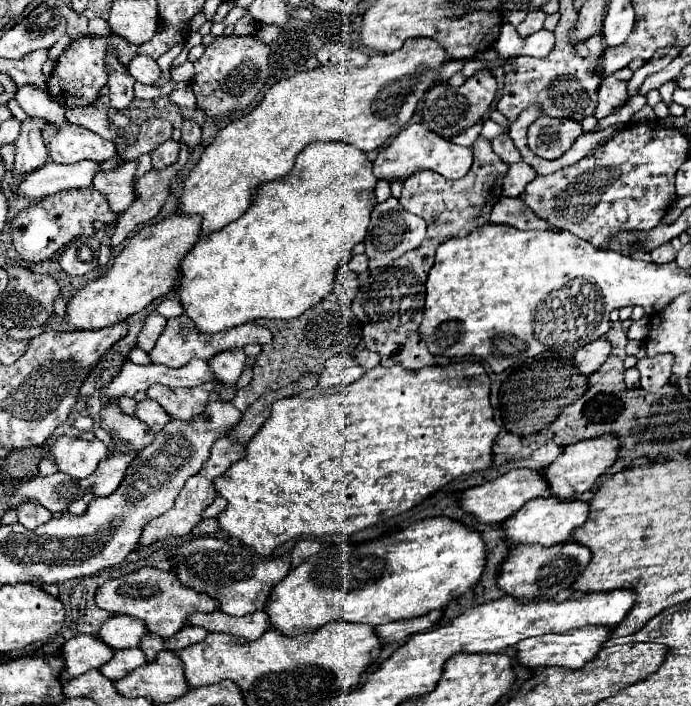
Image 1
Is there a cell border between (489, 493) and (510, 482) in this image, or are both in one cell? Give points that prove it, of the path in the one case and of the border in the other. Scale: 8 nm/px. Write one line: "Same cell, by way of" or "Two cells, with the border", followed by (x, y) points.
Same cell, by way of (499, 487)

